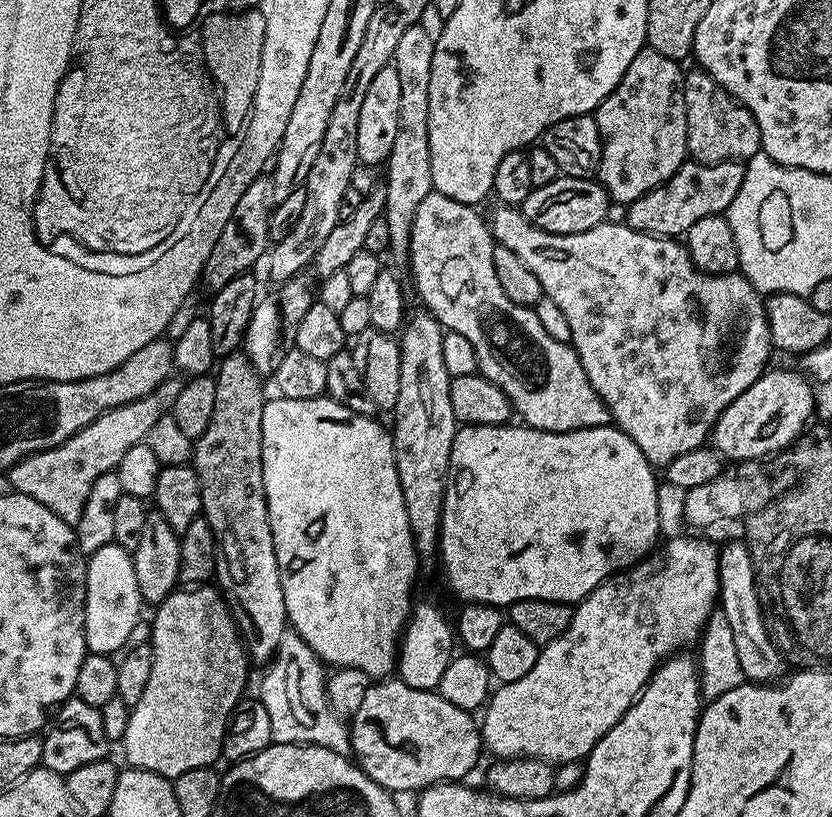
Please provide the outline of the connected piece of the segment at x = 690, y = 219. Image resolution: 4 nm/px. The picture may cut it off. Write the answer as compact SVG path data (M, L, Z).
M685 159L684 165L664 184L642 194L633 204L627 205L626 223L629 228L651 236L683 237L701 218L727 213L730 202L738 194L744 181L745 165L739 160L727 160L717 164L699 164Z

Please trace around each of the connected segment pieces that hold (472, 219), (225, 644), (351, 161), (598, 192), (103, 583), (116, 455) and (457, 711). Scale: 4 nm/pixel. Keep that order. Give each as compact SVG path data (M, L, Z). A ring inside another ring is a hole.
M433 190L427 194L418 205L417 213L414 215L412 233L409 238L408 256L412 260L412 280L416 283L416 292L420 295L420 300L425 309L431 312L444 330L457 332L462 334L470 342L470 346L474 346L474 354L478 358L479 375L484 376L490 382L494 382L494 386L498 386L498 390L502 390L502 394L506 394L506 398L512 403L512 411L527 427L537 428L538 430L546 430L547 432L569 432L570 430L578 430L579 428L603 428L609 423L610 417L608 408L600 401L600 395L594 390L594 386L590 386L590 378L586 378L586 370L582 370L582 362L578 358L578 354L573 350L571 344L563 344L562 342L554 342L554 338L550 338L550 334L546 334L546 330L542 330L541 324L538 323L535 311L526 306L518 306L518 302L510 302L510 298L506 298L505 292L502 291L502 285L499 284L498 278L494 274L494 254L492 253L494 241L492 239L492 229L482 217L476 213L477 209L471 204L463 204L462 202L454 202L454 198L446 198L446 194Z
M184 586L179 590L172 592L165 598L161 604L155 605L154 612L156 617L152 620L152 653L154 654L154 667L150 670L150 678L146 682L146 690L138 702L131 705L128 721L124 724L124 756L129 765L133 768L150 770L159 776L175 778L186 774L186 770L198 770L215 765L221 759L222 753L220 747L224 741L224 731L228 725L230 714L234 706L245 695L244 687L248 684L248 664L250 657L243 640L240 639L240 632L236 628L236 623L232 617L232 612L228 608L228 603L224 601L223 595L212 586Z
M354 120L330 121L326 126L326 135L322 138L318 155L314 158L314 163L310 166L310 174L307 175L304 183L306 188L304 213L298 217L298 222L294 222L294 226L288 231L286 238L277 240L271 245L267 260L269 259L268 272L273 276L273 281L283 282L289 280L291 276L301 275L307 269L304 267L307 264L309 267L315 261L318 250L322 250L322 242L326 242L330 230L334 230L334 226L340 223L341 219L336 211L346 190L352 185L350 177L353 174L354 166L359 163L357 150L356 122Z
M561 174L546 186L533 188L524 199L522 211L535 228L550 234L582 234L582 230L594 230L594 226L609 219L608 207L608 191L601 186L599 179Z
M113 542L102 546L102 550L91 552L87 561L84 646L89 653L116 654L133 639L132 631L140 620L140 608L142 609L132 553Z
M180 378L163 380L153 392L146 394L146 398L138 398L102 413L94 418L94 422L90 422L90 426L78 430L78 434L66 442L22 458L7 471L12 491L34 498L34 502L42 502L42 506L58 514L62 522L75 526L78 518L82 518L82 510L86 506L86 498L90 498L94 482L98 482L102 474L116 471L126 450L135 444L145 443L150 434L150 426L154 426L158 418L171 413L178 394L185 386L183 379L176 379Z
M384 678L369 685L362 706L350 717L351 755L371 780L393 794L416 794L432 784L460 782L479 762L480 752L482 756L482 728L472 719L473 713L454 706L454 702L446 702L439 691L418 690L414 686L406 686L402 679Z

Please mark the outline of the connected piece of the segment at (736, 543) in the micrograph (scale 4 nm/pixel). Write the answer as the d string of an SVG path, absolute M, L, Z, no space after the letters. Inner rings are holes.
M743 539L732 540L725 548L719 549L720 554L720 595L722 615L734 633L734 647L738 653L738 662L742 666L745 681L757 684L776 682L785 675L786 661L780 651L768 637L764 625L764 615L760 609L760 599L756 589L754 563L751 552ZM724 604L724 608L723 608Z

